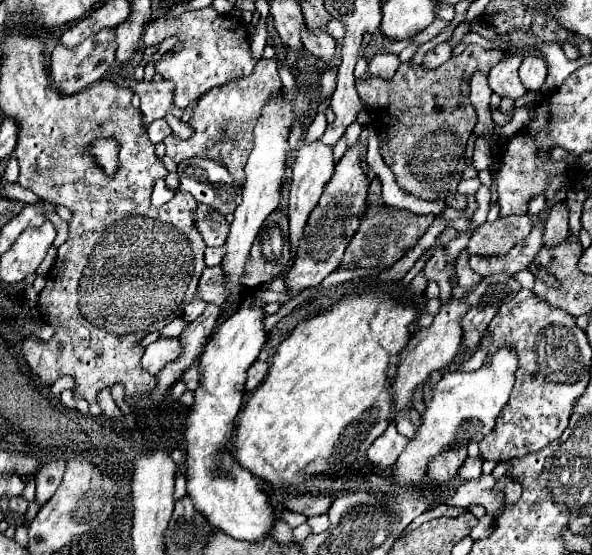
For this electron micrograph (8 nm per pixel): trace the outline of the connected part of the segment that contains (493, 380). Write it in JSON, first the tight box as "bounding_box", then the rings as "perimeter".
{"bounding_box":[394,344,518,484],"perimeter":[[[504,344],[494,352],[490,364],[484,364],[474,372],[444,374],[442,380],[434,386],[434,398],[426,404],[426,414],[422,416],[418,434],[408,442],[398,462],[394,464],[396,480],[400,484],[422,484],[428,460],[434,454],[450,446],[466,446],[470,440],[482,440],[492,430],[496,416],[508,402],[516,380],[516,370],[518,354],[510,344]]]}

